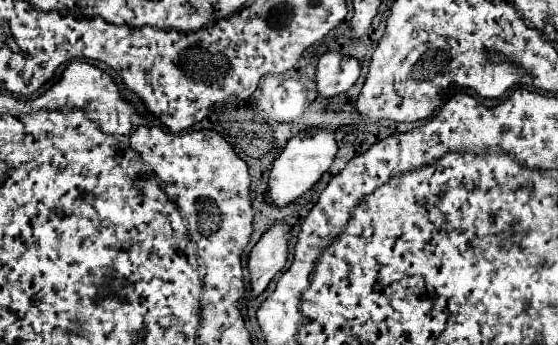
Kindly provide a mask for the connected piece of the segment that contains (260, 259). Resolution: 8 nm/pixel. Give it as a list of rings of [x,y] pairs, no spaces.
[[[275,223],[251,249],[247,269],[251,293],[249,299],[261,295],[269,281],[285,267],[287,263],[287,225]]]

